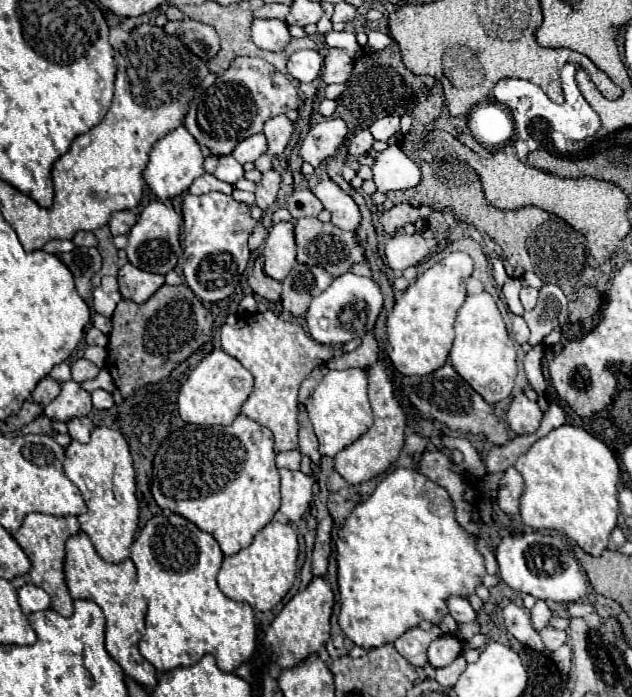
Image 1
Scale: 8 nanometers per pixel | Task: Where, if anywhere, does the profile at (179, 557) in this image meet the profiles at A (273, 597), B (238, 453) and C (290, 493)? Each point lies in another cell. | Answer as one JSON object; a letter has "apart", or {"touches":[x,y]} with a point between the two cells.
{"A":{"touches":[226,595]},"B":{"touches":[197,527]},"C":"apart"}

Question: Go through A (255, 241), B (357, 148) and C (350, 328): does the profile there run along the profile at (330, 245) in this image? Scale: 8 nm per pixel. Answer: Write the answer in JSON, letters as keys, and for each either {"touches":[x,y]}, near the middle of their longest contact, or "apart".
{"A":"apart","B":"apart","C":{"touches":[342,275]}}

